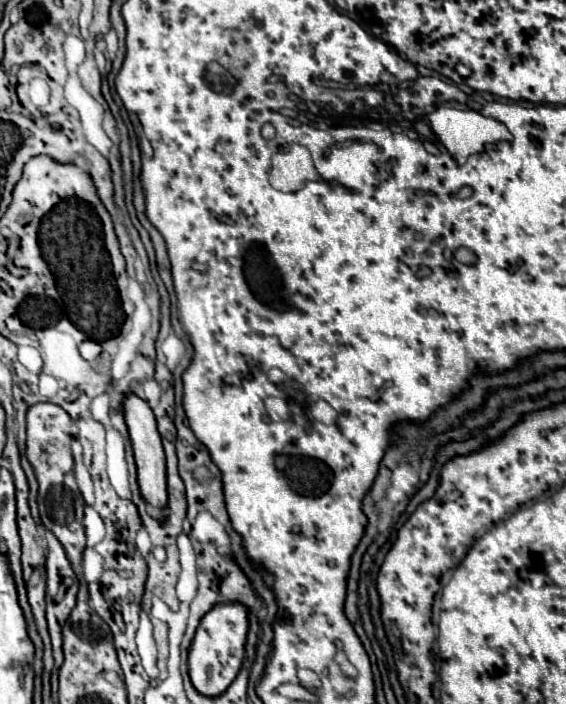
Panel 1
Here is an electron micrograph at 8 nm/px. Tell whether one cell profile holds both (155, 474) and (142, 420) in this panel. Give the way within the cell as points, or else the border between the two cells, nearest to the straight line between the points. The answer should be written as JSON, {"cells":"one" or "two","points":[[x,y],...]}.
{"cells":"one","points":[[144,448]]}

